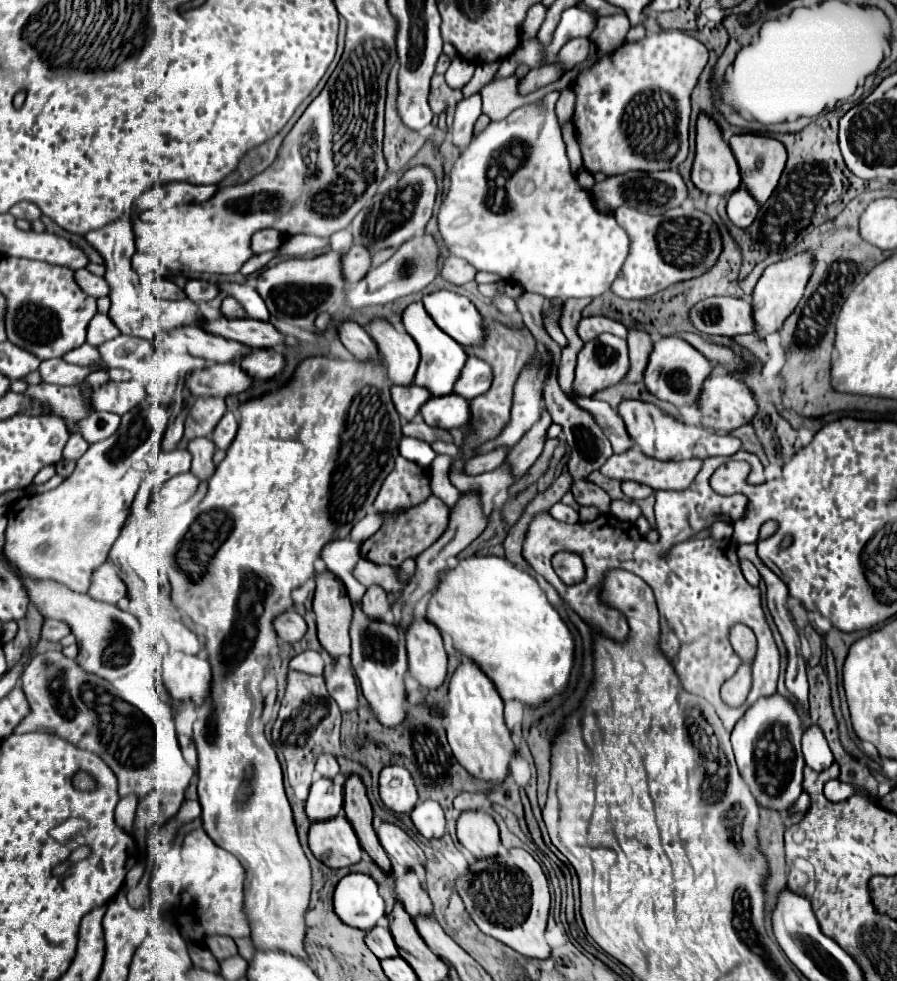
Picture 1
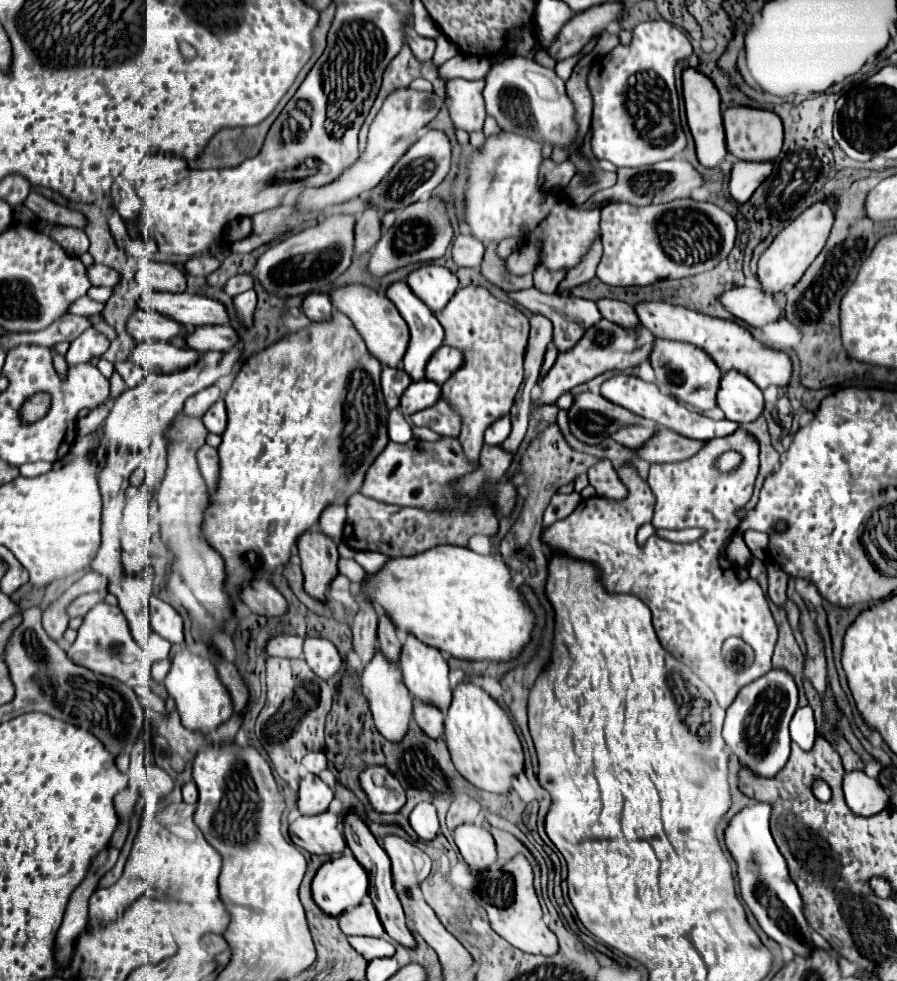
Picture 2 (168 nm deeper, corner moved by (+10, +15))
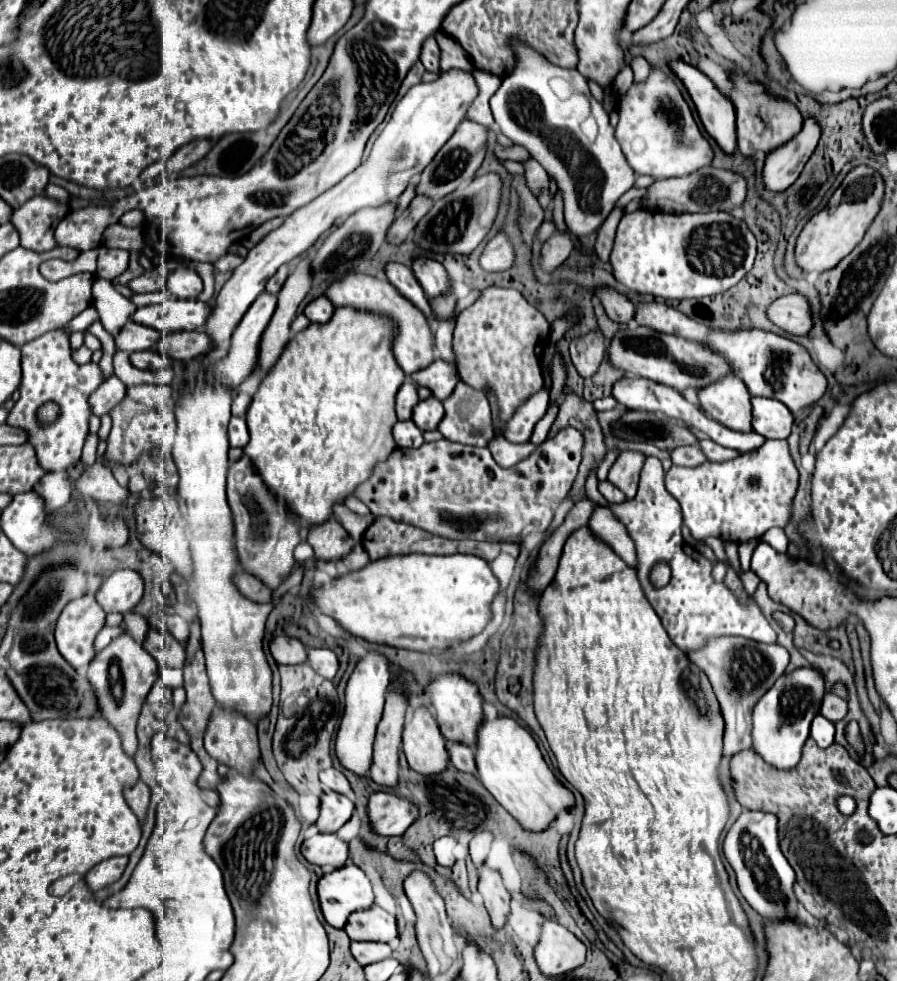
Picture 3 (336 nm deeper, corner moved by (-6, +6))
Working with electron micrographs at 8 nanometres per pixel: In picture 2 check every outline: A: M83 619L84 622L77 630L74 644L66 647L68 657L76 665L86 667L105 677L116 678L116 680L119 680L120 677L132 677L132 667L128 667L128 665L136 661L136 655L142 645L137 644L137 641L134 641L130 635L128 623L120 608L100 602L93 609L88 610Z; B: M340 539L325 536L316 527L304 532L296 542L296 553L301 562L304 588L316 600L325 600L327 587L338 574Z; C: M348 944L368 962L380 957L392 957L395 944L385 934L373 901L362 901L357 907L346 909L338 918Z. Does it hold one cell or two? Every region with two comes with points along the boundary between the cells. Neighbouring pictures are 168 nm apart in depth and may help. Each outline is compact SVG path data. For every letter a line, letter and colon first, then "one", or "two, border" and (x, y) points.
A: one
B: one
C: two, border (347, 936), (366, 936), (385, 937)

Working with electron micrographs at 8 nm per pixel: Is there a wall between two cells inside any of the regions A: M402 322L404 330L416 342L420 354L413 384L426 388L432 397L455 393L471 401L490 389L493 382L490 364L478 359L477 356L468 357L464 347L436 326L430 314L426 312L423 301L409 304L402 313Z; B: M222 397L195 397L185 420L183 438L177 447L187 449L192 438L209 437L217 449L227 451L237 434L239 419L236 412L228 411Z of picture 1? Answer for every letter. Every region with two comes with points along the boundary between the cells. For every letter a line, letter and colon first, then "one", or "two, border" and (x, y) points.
A: two, border (468, 357), (453, 386), (453, 392)
B: two, border (227, 410), (215, 425), (210, 437)

